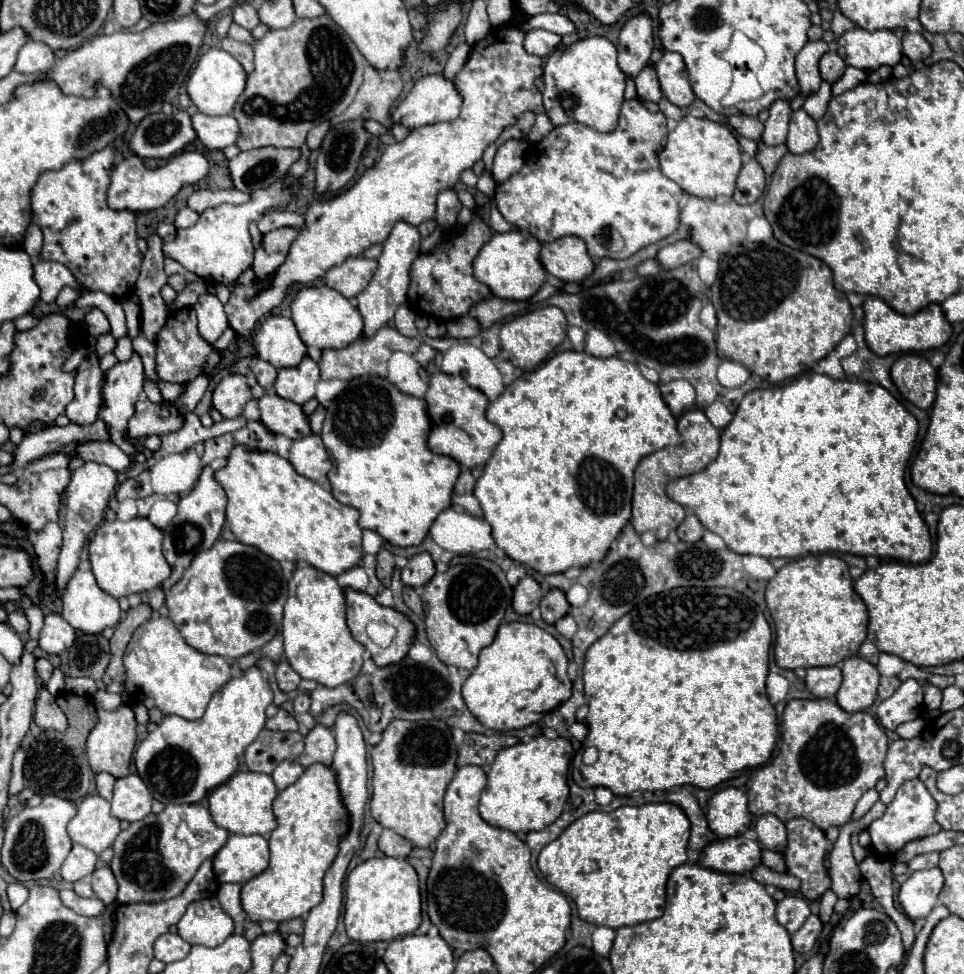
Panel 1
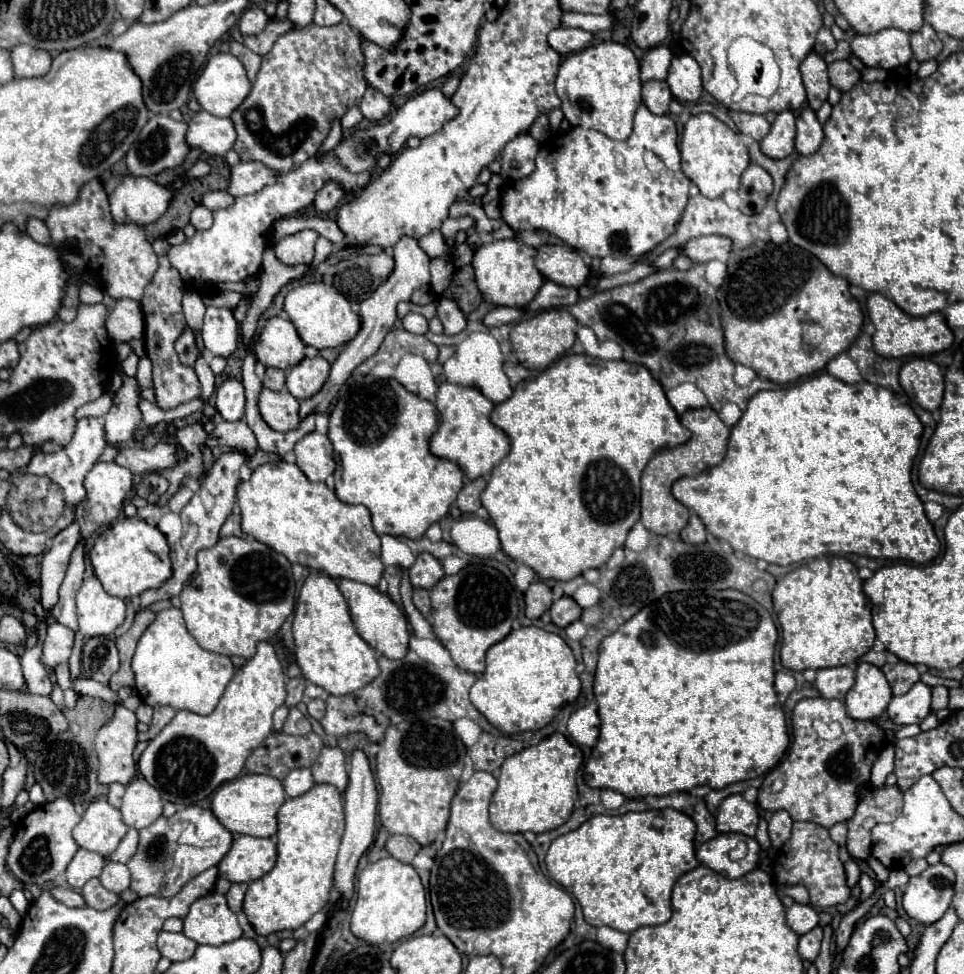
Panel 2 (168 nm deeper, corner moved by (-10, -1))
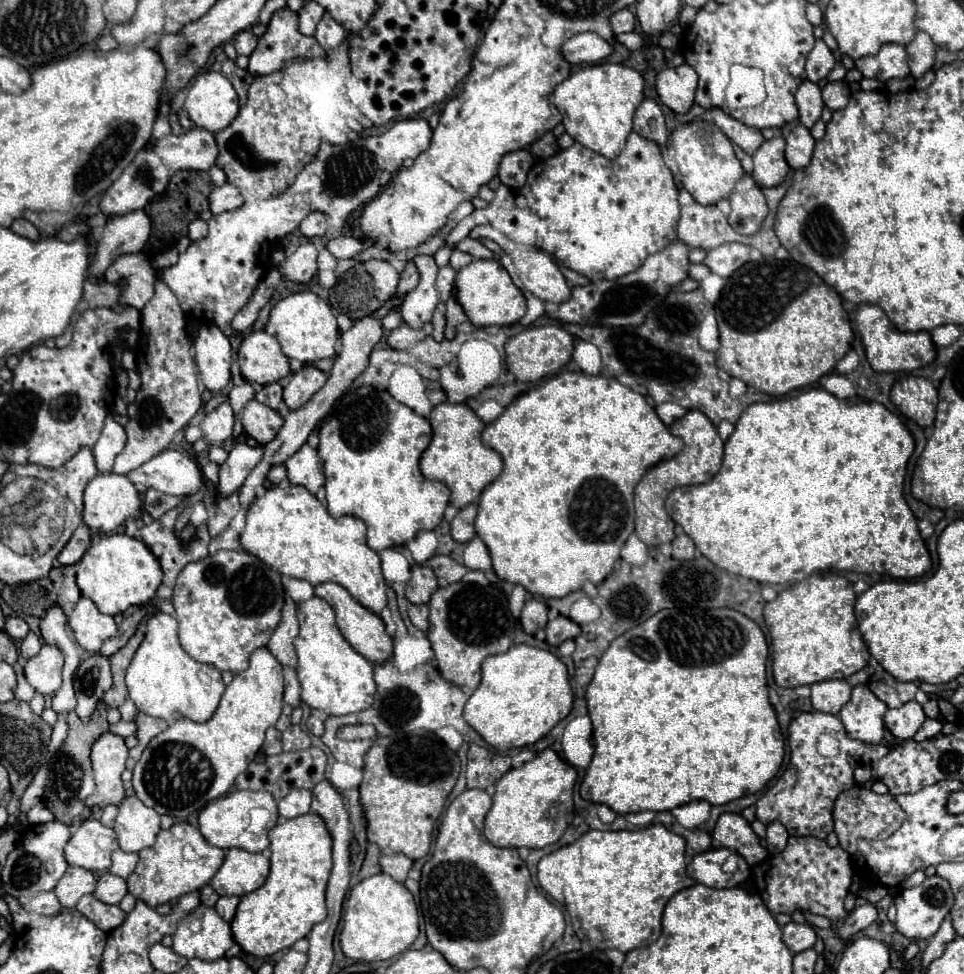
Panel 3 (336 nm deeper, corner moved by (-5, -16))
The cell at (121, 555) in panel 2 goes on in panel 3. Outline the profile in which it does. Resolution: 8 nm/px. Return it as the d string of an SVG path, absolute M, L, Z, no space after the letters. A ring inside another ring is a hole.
M108 534L94 542L82 560L76 564L76 586L82 596L90 598L102 614L116 616L136 604L146 604L154 598L158 586L162 582L162 570L156 556L128 534Z

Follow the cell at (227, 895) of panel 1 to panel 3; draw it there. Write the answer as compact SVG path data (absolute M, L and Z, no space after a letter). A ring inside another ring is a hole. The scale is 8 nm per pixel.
M222 896L218 902L216 902L216 912L226 920L226 922L232 922L234 914L236 914L236 908L238 908L238 902L240 898L238 896Z

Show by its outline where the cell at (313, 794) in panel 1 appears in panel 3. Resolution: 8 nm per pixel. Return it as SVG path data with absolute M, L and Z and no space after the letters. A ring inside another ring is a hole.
M306 814L292 820L284 820L270 830L268 838L270 838L270 852L272 852L268 880L258 890L244 894L240 898L238 912L230 924L232 936L240 944L240 948L260 958L266 958L280 950L290 948L296 940L304 938L312 930L314 924L326 918L324 892L326 892L326 882L332 870L332 836L318 814Z

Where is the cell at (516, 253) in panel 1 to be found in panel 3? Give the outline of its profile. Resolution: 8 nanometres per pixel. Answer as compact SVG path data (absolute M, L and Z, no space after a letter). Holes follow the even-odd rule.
M472 260L454 280L456 302L474 326L510 326L526 314L526 300L498 260Z

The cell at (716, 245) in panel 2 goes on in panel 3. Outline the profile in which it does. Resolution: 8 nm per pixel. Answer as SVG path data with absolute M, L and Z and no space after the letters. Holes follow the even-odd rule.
M722 244L714 250L708 252L704 264L718 276L728 278L730 274L734 274L740 266L744 266L750 260L750 252L752 248L746 244Z

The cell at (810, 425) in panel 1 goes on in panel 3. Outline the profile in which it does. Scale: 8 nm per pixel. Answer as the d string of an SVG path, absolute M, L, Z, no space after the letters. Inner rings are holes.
M810 388L796 396L788 396L782 400L750 404L738 418L734 434L726 440L724 462L722 462L720 472L706 484L674 488L674 492L670 492L666 498L666 512L672 518L672 504L674 504L674 522L678 526L682 526L682 530L694 540L696 548L714 566L718 566L730 574L740 574L748 580L766 582L766 584L786 584L786 582L804 580L812 572L825 570L837 570L839 573L846 570L860 574L877 573L881 576L902 580L920 578L932 568L932 560L924 546L924 540L920 538L918 520L912 514L903 494L906 464L908 464L908 458L912 456L912 452L914 452L912 434L900 422L900 418L896 414L892 414L886 406L882 406L878 402L862 400L858 396L840 400L822 388Z

